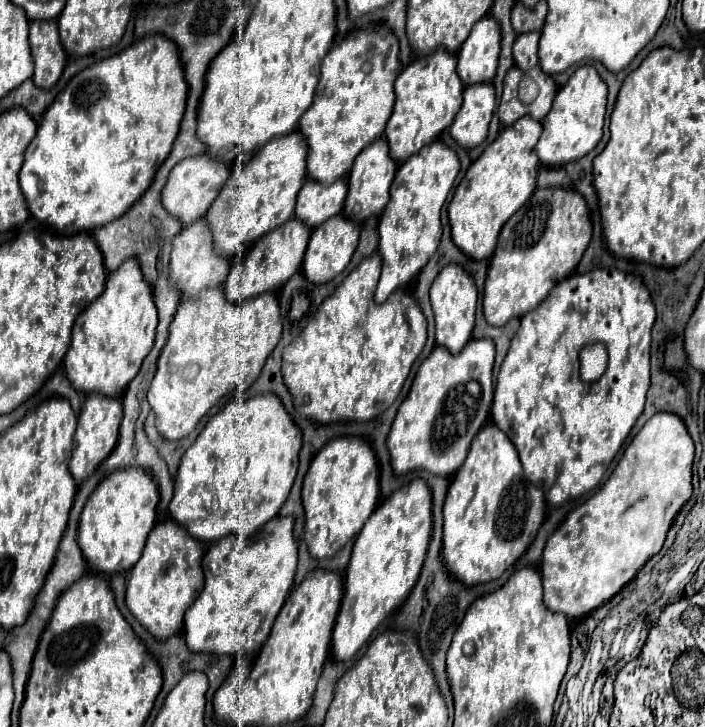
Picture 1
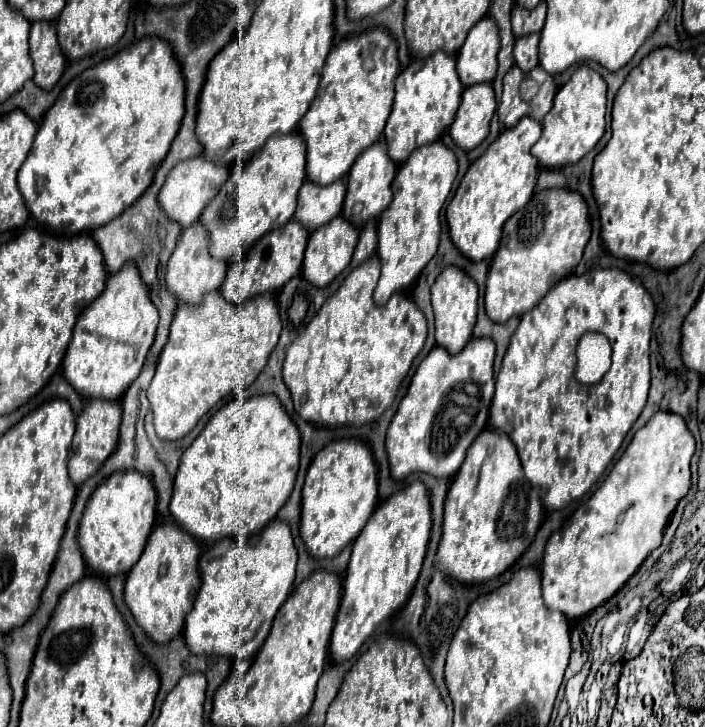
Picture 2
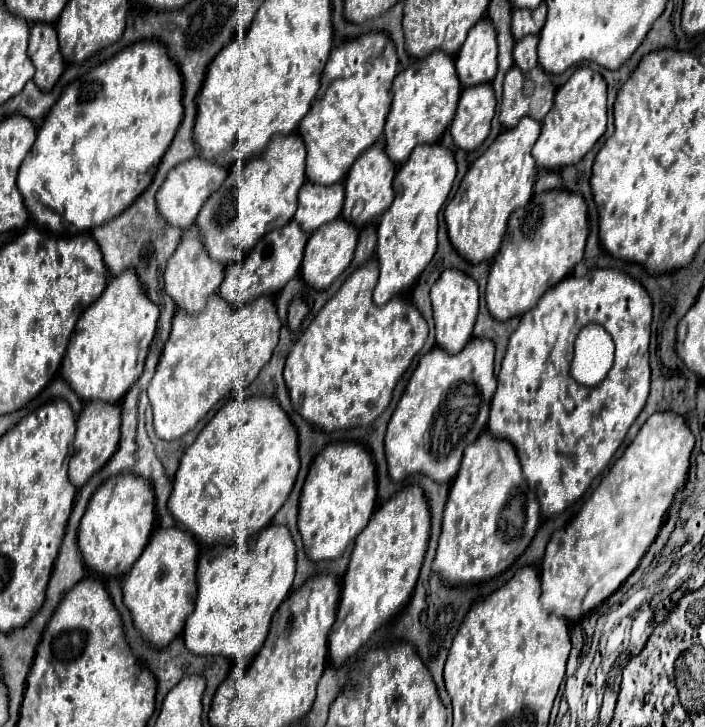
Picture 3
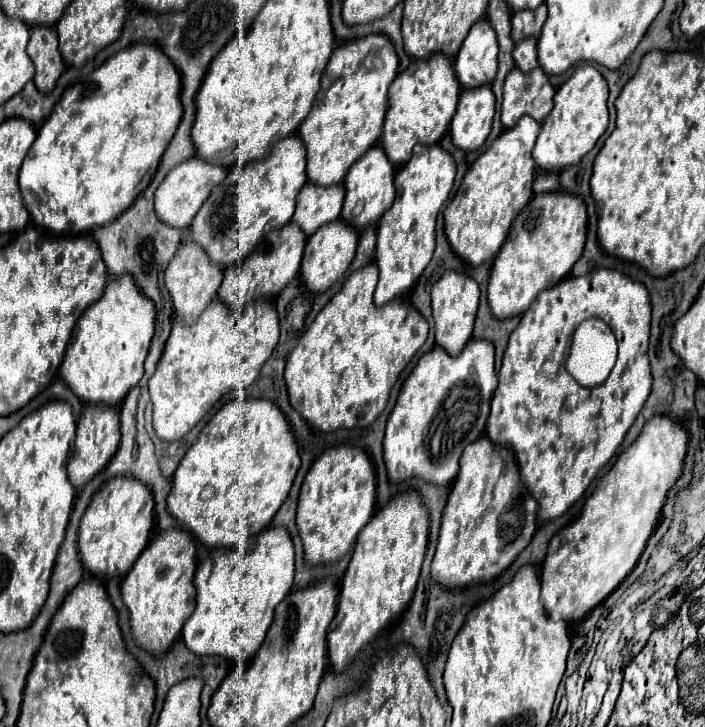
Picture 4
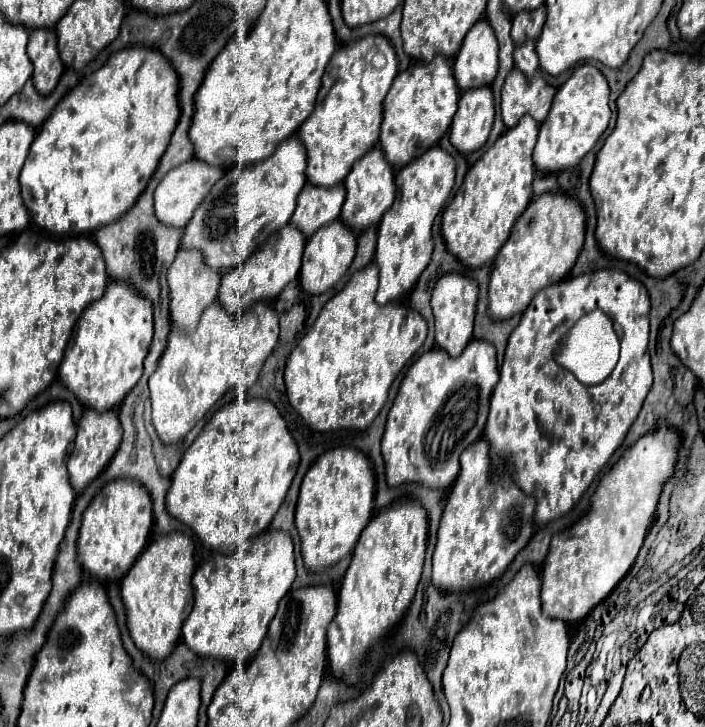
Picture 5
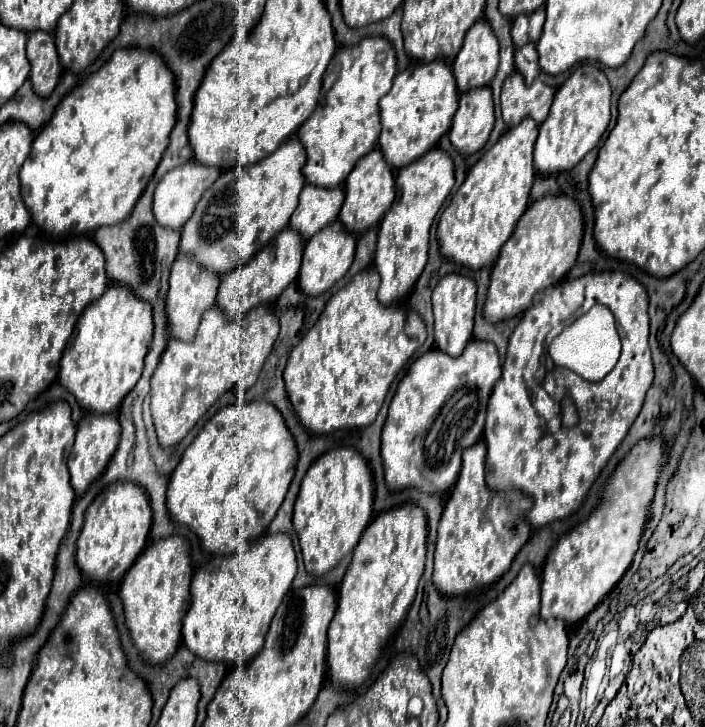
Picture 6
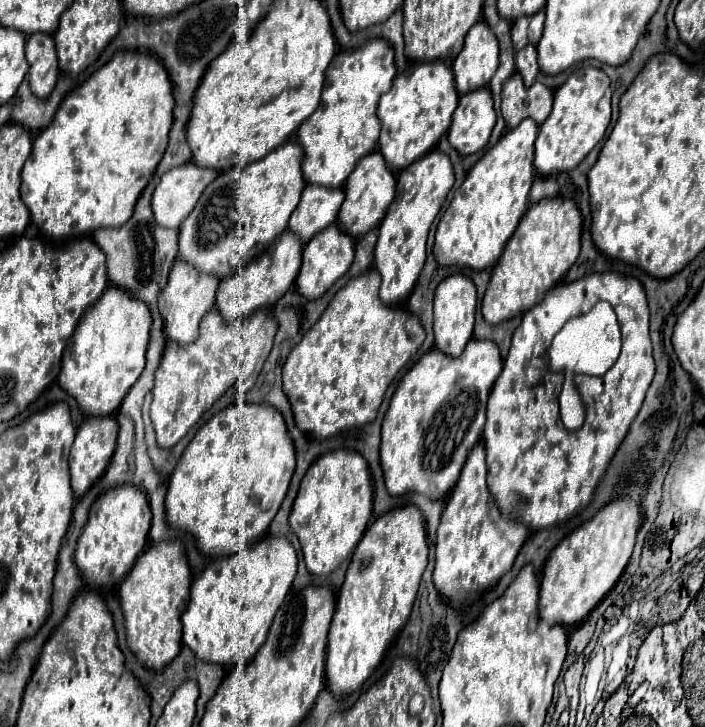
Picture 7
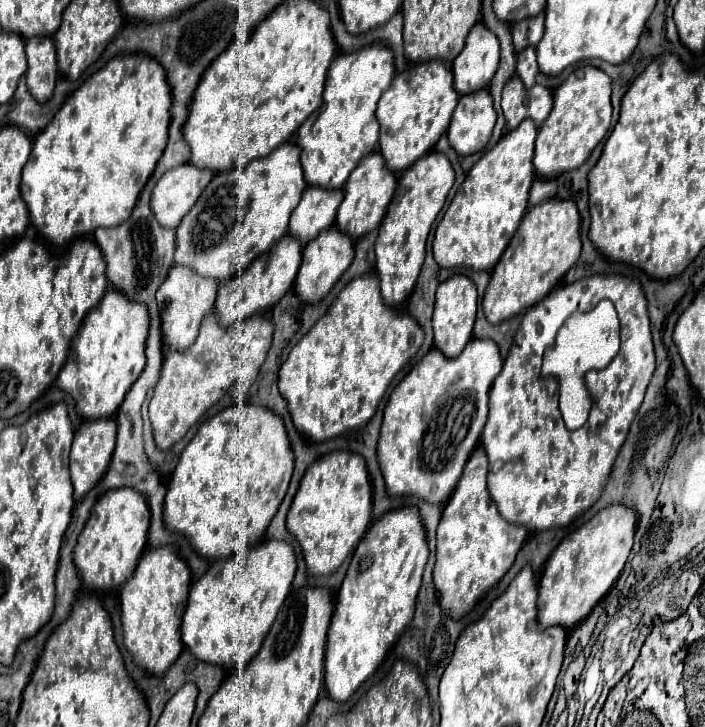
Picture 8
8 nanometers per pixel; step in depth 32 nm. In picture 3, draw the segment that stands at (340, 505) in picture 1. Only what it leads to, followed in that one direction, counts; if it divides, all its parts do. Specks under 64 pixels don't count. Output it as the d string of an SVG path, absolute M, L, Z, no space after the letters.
M328 444L312 462L302 496L298 530L310 560L338 558L356 540L376 510L376 468L370 452L362 444Z

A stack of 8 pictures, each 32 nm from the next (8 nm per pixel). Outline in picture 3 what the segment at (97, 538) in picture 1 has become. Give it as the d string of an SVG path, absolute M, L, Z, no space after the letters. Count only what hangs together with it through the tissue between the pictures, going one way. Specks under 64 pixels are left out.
M116 474L108 478L90 498L80 520L78 546L84 564L106 576L122 576L140 558L156 520L156 494L152 484L138 474Z

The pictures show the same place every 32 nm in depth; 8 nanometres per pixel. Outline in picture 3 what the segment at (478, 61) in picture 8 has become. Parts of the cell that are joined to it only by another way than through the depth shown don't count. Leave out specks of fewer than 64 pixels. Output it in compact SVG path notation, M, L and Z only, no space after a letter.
M482 18L468 32L468 38L456 56L456 72L462 86L468 88L492 82L498 68L496 56L498 56L496 28L490 18Z

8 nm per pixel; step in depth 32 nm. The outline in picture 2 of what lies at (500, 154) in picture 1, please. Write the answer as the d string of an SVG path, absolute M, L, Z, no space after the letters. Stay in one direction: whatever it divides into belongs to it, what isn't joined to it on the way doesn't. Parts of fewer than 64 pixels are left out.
M524 116L516 126L506 128L486 148L486 152L470 164L452 202L446 208L450 238L466 258L474 262L492 258L498 248L504 222L532 198L536 188L538 162L530 150L538 142L540 134L542 124Z

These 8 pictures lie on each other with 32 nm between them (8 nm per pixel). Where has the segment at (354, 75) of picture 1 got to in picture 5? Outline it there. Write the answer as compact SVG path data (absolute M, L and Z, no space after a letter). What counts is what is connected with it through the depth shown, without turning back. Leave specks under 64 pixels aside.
M384 36L360 38L332 54L332 60L322 76L322 88L318 92L312 116L308 116L298 130L298 136L308 152L306 176L310 184L342 184L352 164L376 146L380 138L384 98L396 72L398 58L394 46Z

